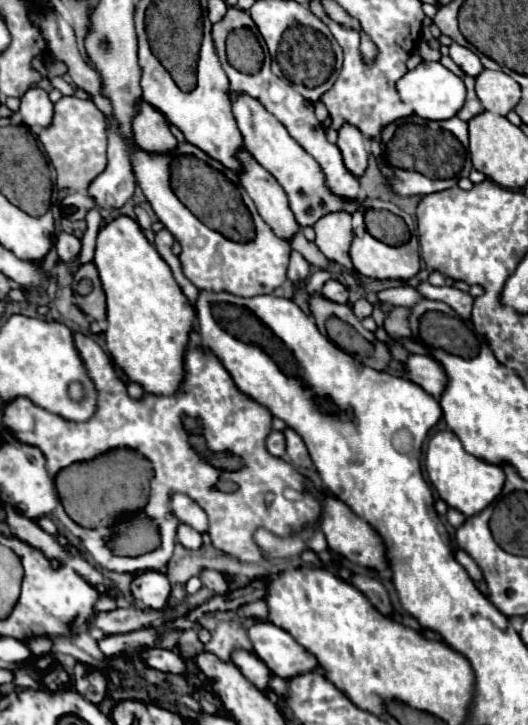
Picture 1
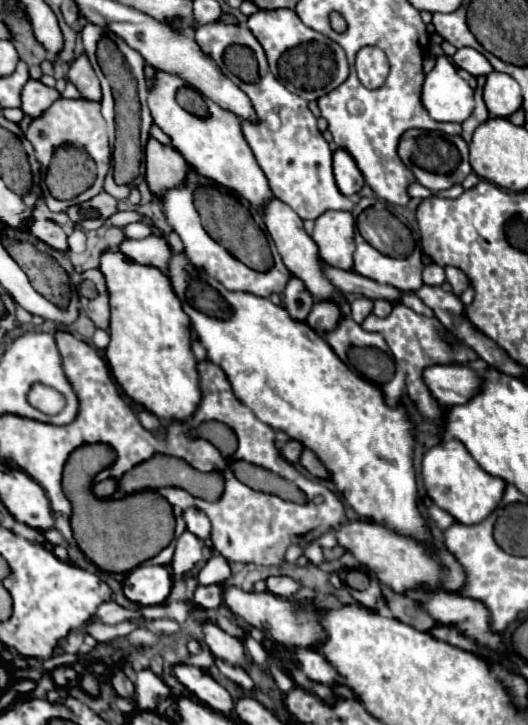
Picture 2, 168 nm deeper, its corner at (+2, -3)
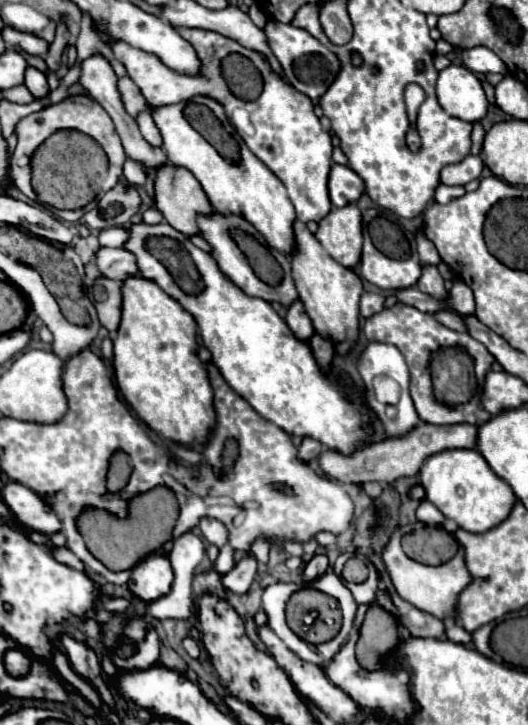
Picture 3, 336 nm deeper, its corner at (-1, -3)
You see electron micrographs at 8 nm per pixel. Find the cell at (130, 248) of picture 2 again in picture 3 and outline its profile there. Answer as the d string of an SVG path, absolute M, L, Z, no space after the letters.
M100 248L96 252L96 266L102 276L120 282L124 282L130 276L136 276L138 272L134 254L130 254L124 248Z

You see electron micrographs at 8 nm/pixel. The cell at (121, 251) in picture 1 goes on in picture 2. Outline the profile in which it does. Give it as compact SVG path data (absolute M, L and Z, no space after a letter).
M105 250L101 266L111 304L111 342L105 348L107 364L127 396L161 420L187 420L195 412L201 392L191 352L191 320L185 316L173 284L159 268L133 264L119 250Z

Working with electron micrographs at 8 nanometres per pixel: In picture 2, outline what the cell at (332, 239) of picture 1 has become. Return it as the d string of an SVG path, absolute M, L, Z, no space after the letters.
M325 212L315 220L313 242L321 258L341 270L351 270L355 248L355 218L351 212Z

